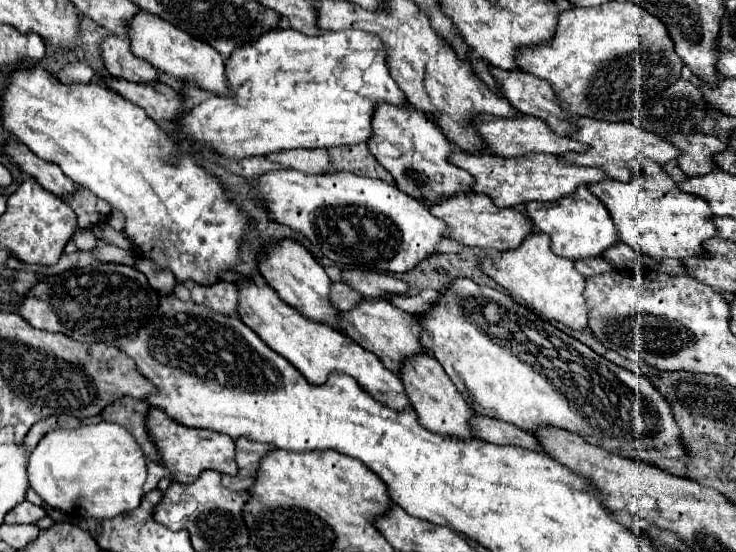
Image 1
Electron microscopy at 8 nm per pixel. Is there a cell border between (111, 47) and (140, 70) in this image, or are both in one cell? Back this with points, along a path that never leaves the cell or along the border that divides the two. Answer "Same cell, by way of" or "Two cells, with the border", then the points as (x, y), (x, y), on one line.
Same cell, by way of (122, 57)

